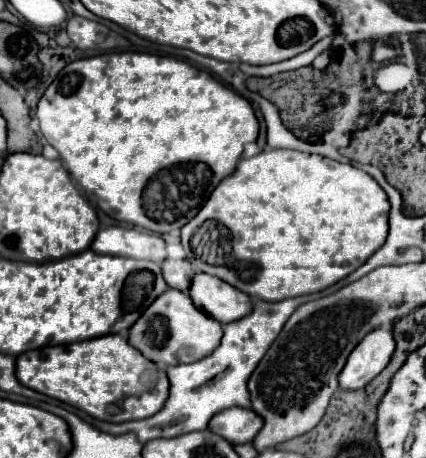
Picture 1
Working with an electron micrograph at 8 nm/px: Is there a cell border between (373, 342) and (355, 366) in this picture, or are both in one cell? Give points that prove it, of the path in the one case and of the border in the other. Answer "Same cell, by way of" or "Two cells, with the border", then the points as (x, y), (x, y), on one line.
Same cell, by way of (363, 362)

